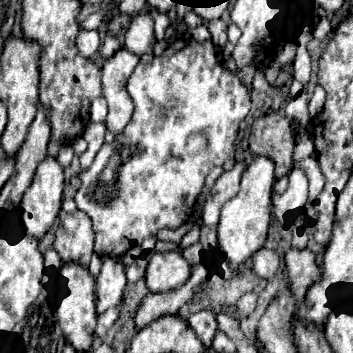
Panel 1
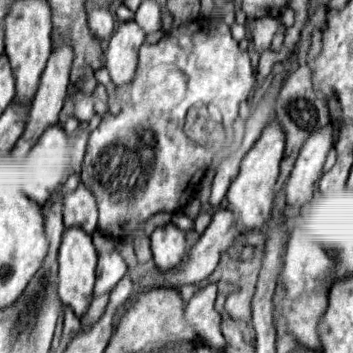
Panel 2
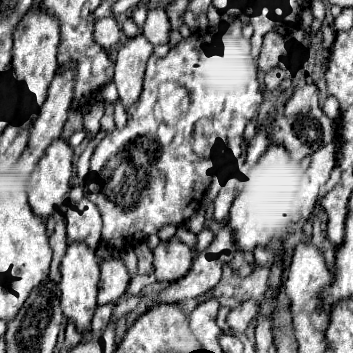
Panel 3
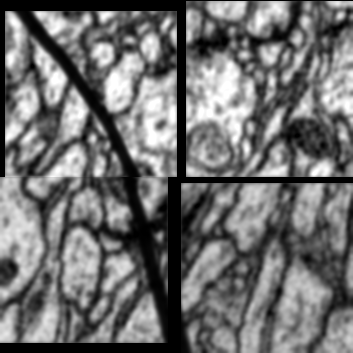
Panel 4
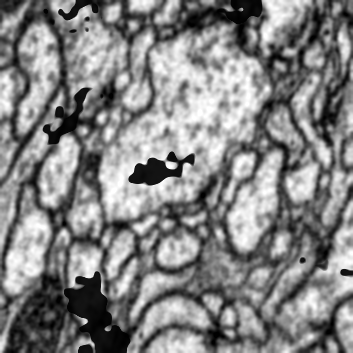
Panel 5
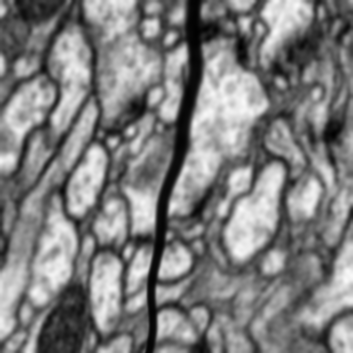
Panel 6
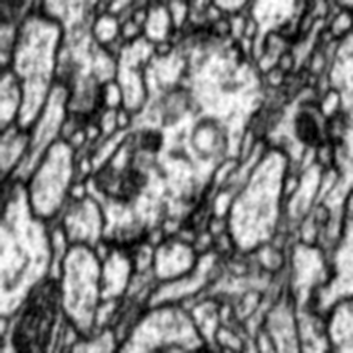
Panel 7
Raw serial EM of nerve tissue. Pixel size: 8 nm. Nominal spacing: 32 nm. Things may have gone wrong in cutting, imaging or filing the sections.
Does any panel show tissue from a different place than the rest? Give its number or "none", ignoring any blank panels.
none

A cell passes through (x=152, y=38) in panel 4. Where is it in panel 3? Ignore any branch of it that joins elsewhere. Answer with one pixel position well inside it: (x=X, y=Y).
(x=156, y=29)

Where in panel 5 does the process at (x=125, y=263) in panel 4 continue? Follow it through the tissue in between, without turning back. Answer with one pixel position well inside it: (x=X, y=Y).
(x=124, y=246)

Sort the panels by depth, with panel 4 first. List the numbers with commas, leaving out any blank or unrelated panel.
4, 2, 3, 7, 1, 6, 5

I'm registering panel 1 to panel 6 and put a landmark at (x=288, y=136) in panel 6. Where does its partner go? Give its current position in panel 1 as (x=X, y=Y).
(x=271, y=134)

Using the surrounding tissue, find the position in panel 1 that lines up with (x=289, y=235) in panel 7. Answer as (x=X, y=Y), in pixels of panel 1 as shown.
(x=281, y=241)

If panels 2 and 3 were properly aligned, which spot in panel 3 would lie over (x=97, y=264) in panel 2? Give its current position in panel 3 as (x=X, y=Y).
(x=99, y=278)

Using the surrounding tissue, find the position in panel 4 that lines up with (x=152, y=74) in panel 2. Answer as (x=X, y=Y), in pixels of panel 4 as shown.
(x=153, y=104)

